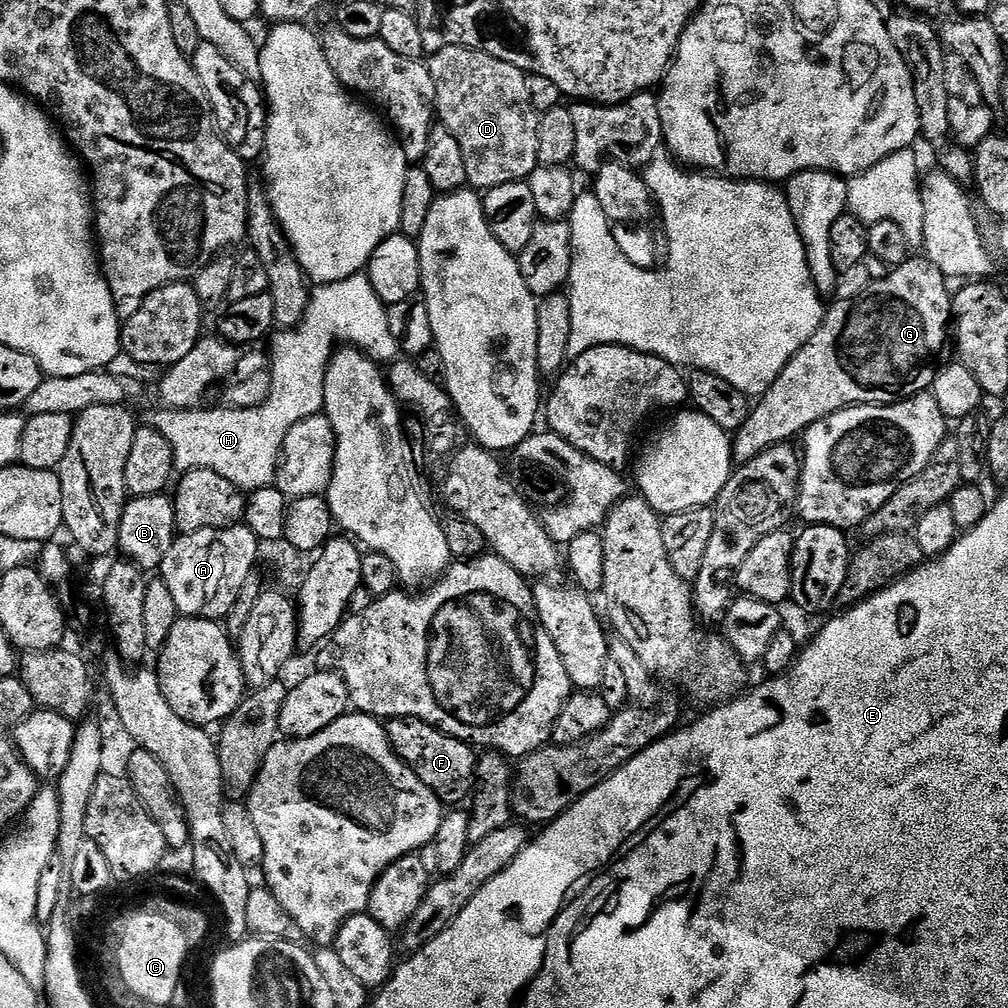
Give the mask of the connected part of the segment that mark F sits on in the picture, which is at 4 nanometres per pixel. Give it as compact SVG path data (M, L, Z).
M421 720L395 721L394 751L413 772L433 792L442 798L445 805L456 804L473 791L476 778L477 753L471 743L456 740L432 725Z

